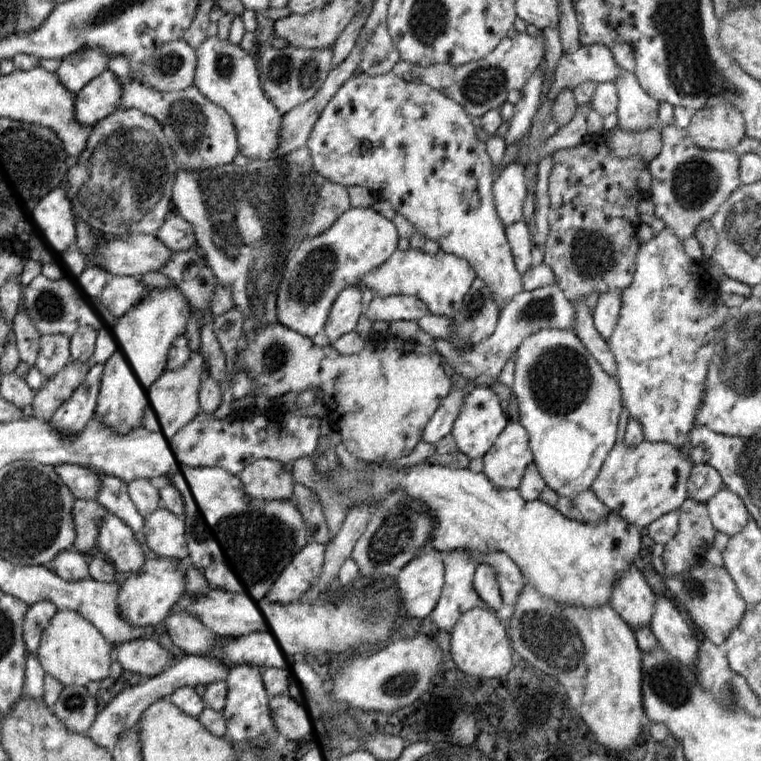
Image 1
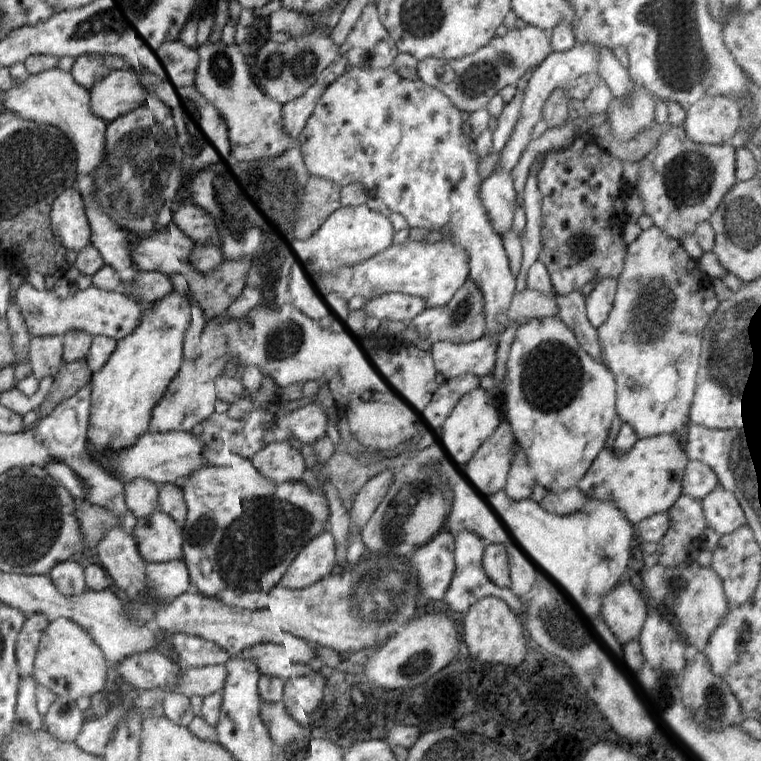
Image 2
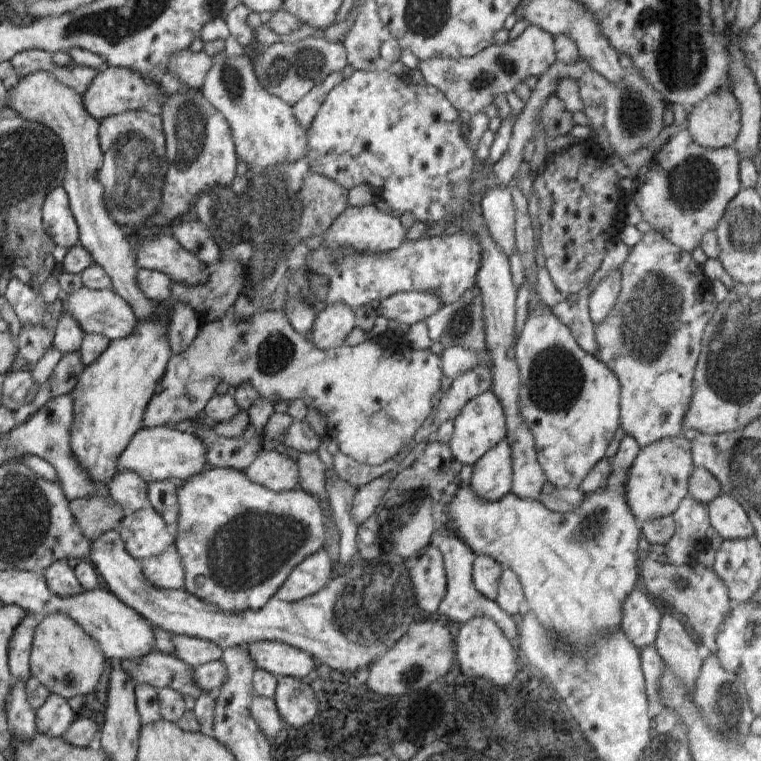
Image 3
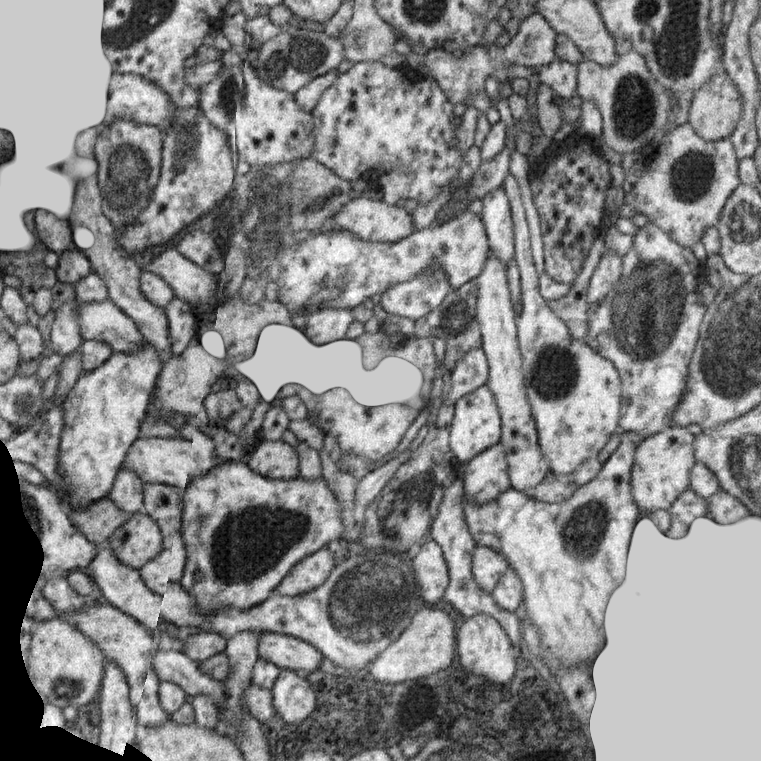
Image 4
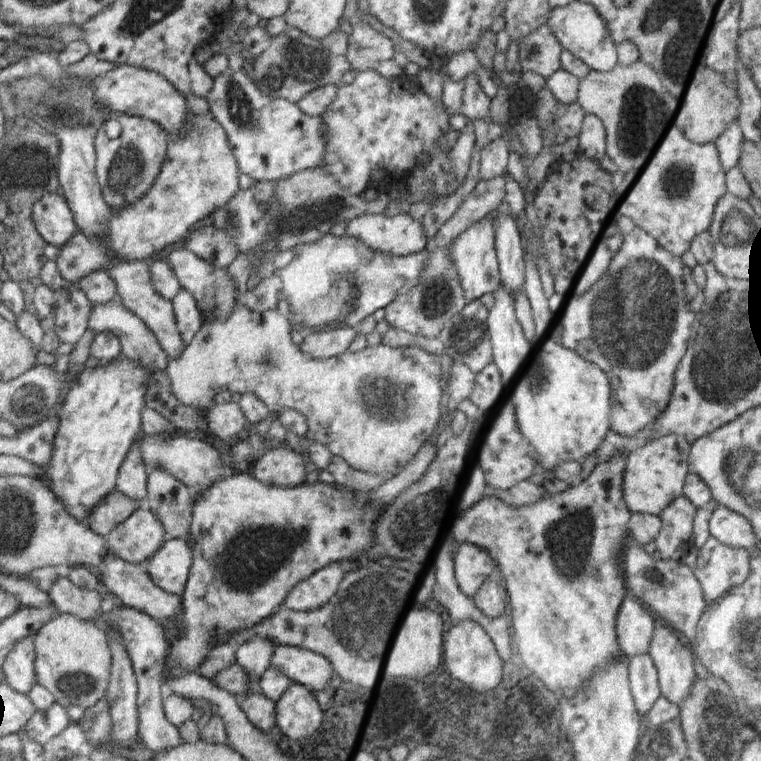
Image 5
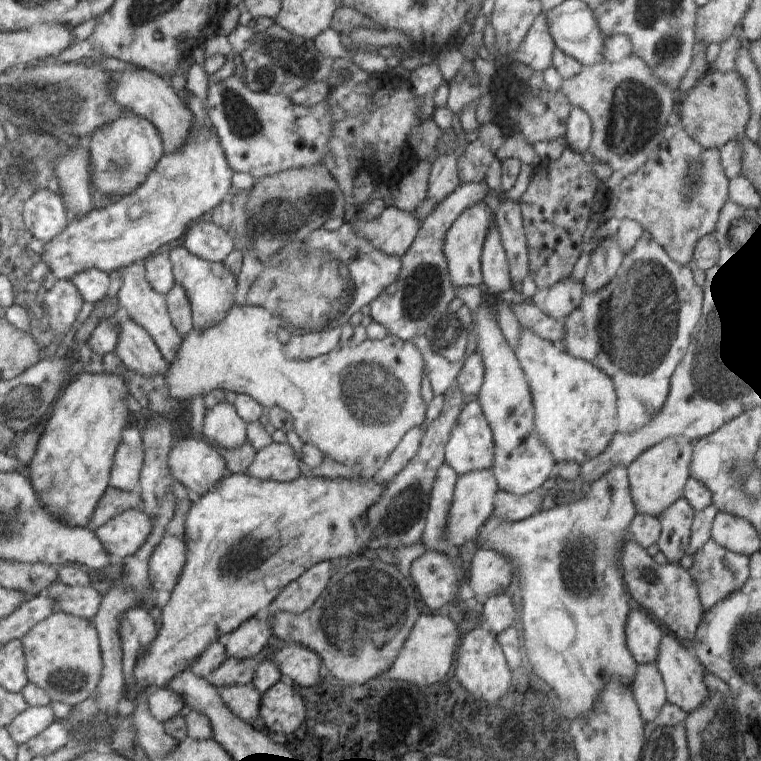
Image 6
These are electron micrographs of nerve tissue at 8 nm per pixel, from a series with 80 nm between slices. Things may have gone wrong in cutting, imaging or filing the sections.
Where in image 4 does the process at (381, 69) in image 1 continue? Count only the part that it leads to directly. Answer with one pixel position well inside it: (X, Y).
(367, 38)

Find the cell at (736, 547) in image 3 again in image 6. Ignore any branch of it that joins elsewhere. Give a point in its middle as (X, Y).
(718, 573)

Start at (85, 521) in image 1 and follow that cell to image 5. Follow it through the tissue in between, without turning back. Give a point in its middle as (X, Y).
(115, 508)

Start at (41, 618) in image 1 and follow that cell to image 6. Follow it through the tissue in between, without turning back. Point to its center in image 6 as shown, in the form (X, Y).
(11, 672)

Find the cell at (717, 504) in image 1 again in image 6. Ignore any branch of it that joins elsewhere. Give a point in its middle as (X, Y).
(730, 532)

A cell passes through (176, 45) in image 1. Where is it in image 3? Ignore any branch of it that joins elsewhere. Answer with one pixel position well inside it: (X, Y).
(192, 67)

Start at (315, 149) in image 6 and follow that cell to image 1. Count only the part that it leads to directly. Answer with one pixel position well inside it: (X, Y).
(225, 75)

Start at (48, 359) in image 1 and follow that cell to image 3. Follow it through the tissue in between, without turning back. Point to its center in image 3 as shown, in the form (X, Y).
(34, 340)

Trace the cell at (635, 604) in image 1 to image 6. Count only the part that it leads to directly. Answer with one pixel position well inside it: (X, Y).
(643, 635)

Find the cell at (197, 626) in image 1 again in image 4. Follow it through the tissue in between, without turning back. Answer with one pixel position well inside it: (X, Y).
(200, 646)

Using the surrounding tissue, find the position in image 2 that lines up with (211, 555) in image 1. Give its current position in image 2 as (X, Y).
(209, 562)

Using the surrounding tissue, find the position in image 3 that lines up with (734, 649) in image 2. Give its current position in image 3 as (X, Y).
(748, 646)

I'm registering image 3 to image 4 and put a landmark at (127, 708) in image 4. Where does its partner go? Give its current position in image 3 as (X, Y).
(128, 700)

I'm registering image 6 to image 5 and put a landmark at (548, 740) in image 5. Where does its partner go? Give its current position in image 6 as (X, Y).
(556, 744)

